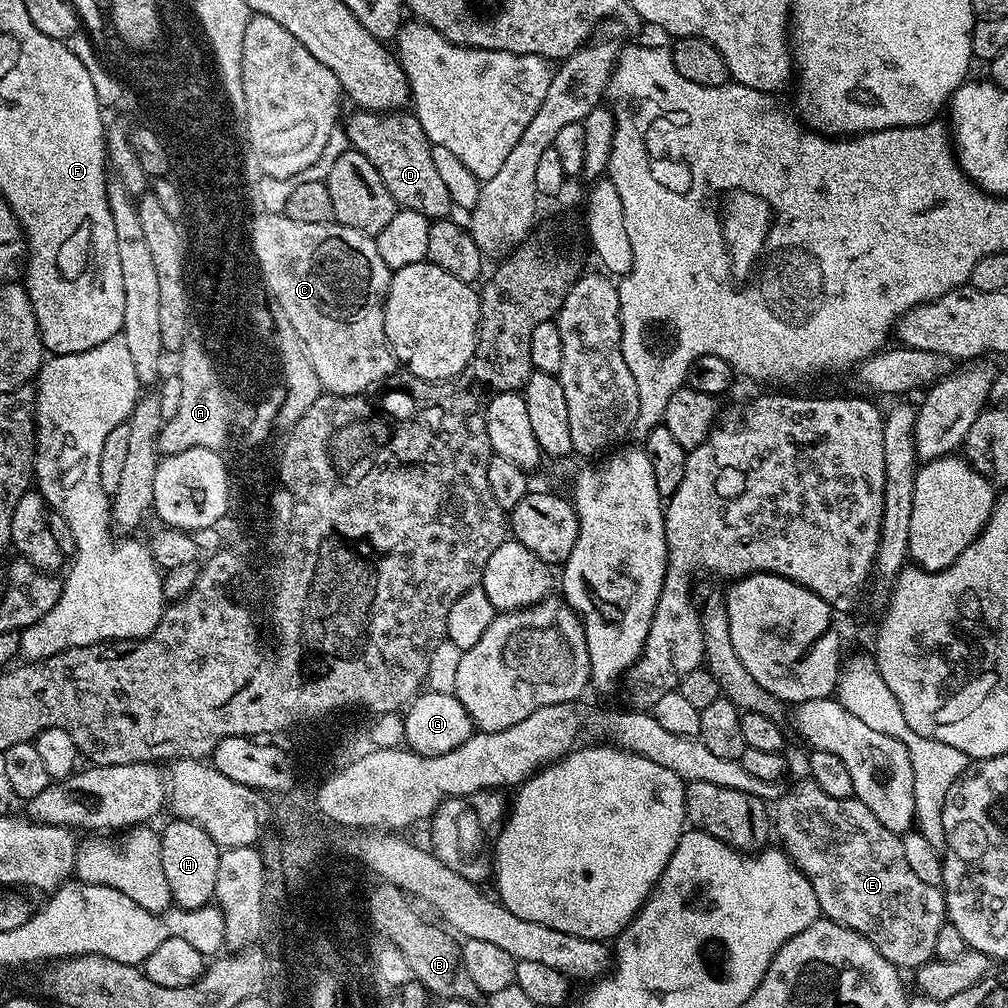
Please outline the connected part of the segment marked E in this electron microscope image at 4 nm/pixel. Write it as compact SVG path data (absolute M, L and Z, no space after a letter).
M811 778L803 779L775 801L774 832L780 835L779 843L786 849L792 863L814 886L820 916L849 928L859 939L873 944L878 954L896 968L921 968L935 957L934 942L938 938L938 930L946 923L943 891L926 886L926 882L917 878L914 870L910 870L905 841L897 833L886 830L886 826L882 826L882 822L878 822L878 818L874 818L860 800L830 798L830 794L822 794Z

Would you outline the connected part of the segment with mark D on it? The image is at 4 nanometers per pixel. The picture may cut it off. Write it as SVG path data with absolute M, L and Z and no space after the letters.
M353 111L348 120L348 140L358 154L370 158L370 166L378 170L386 190L396 199L400 208L409 208L427 216L429 221L442 220L453 215L454 205L450 190L446 190L432 157L433 144L422 130L415 114L395 112Z

